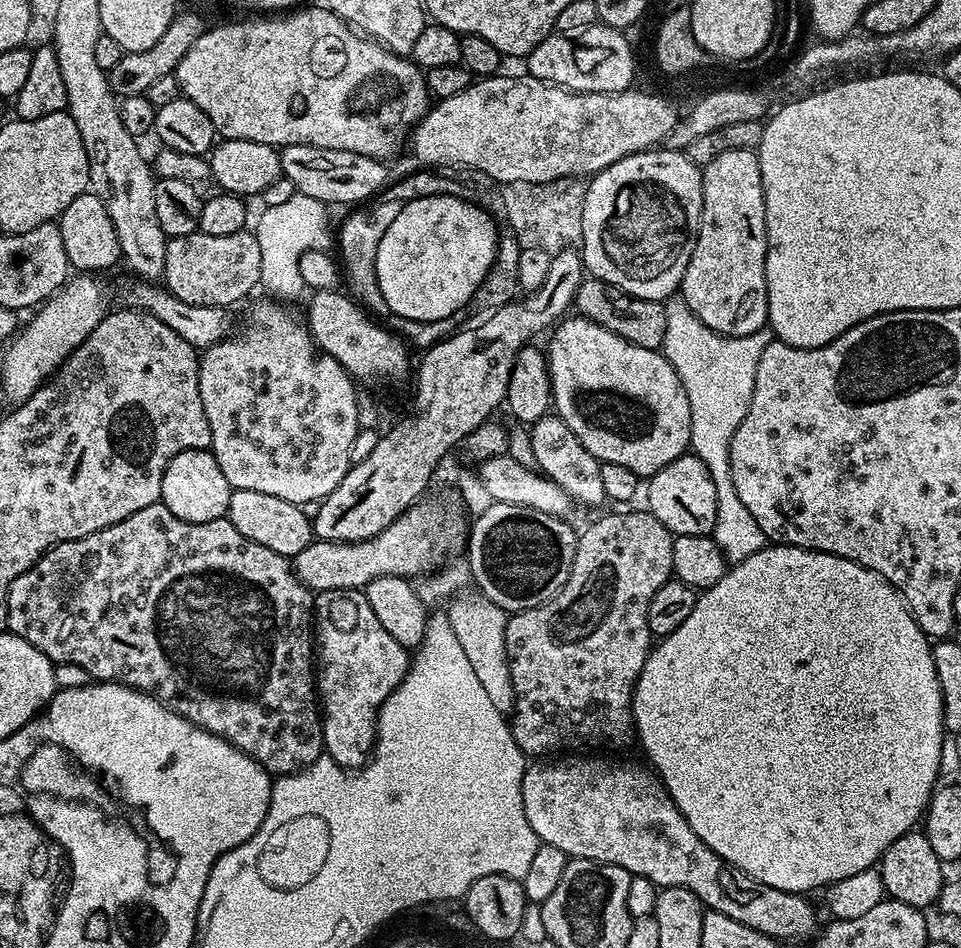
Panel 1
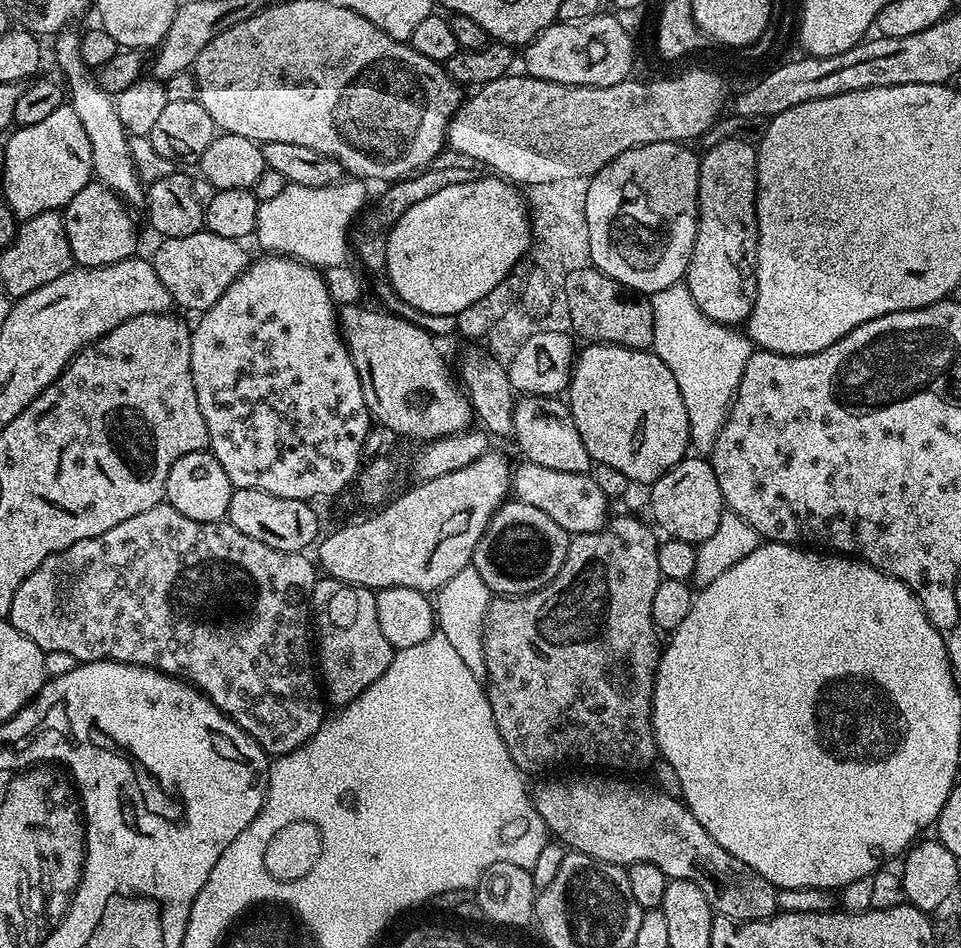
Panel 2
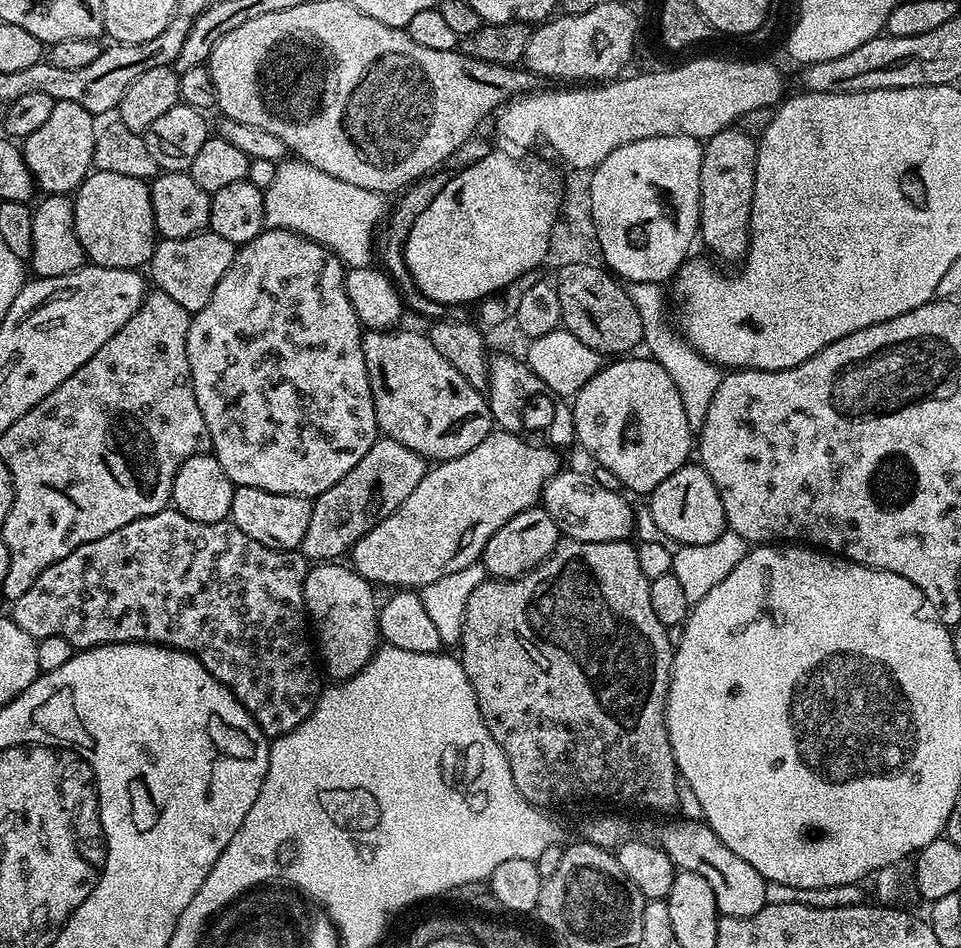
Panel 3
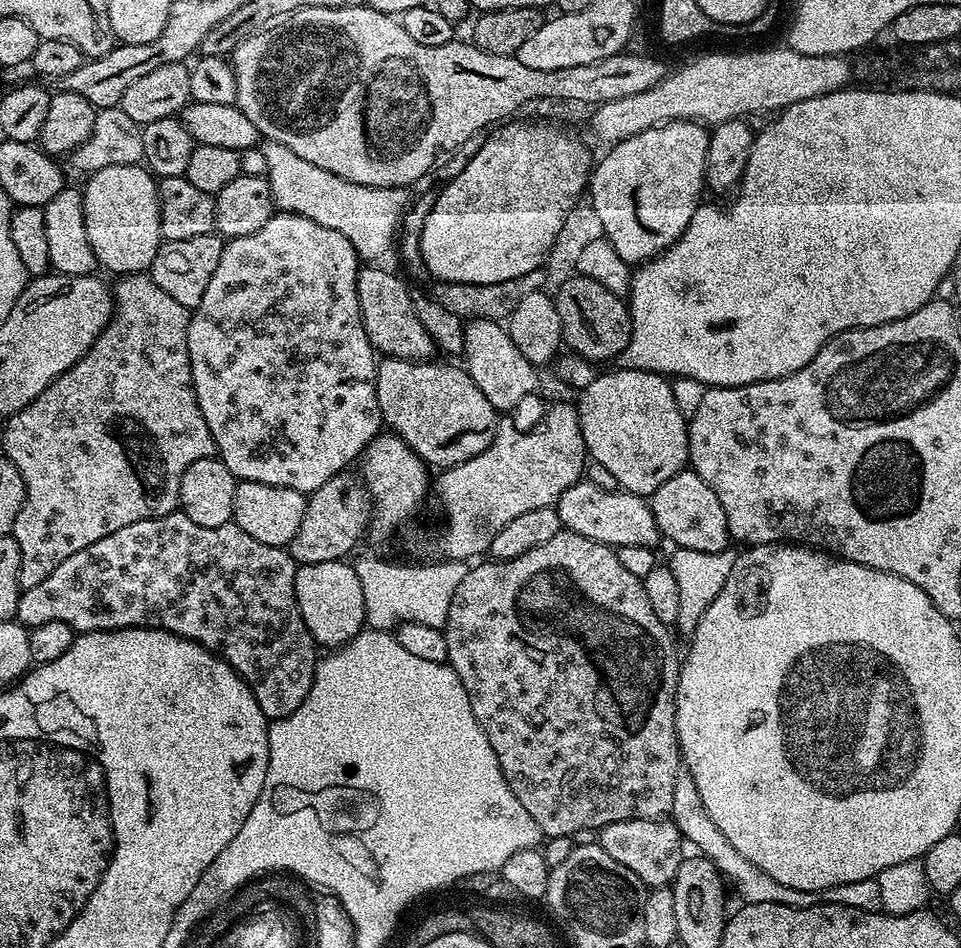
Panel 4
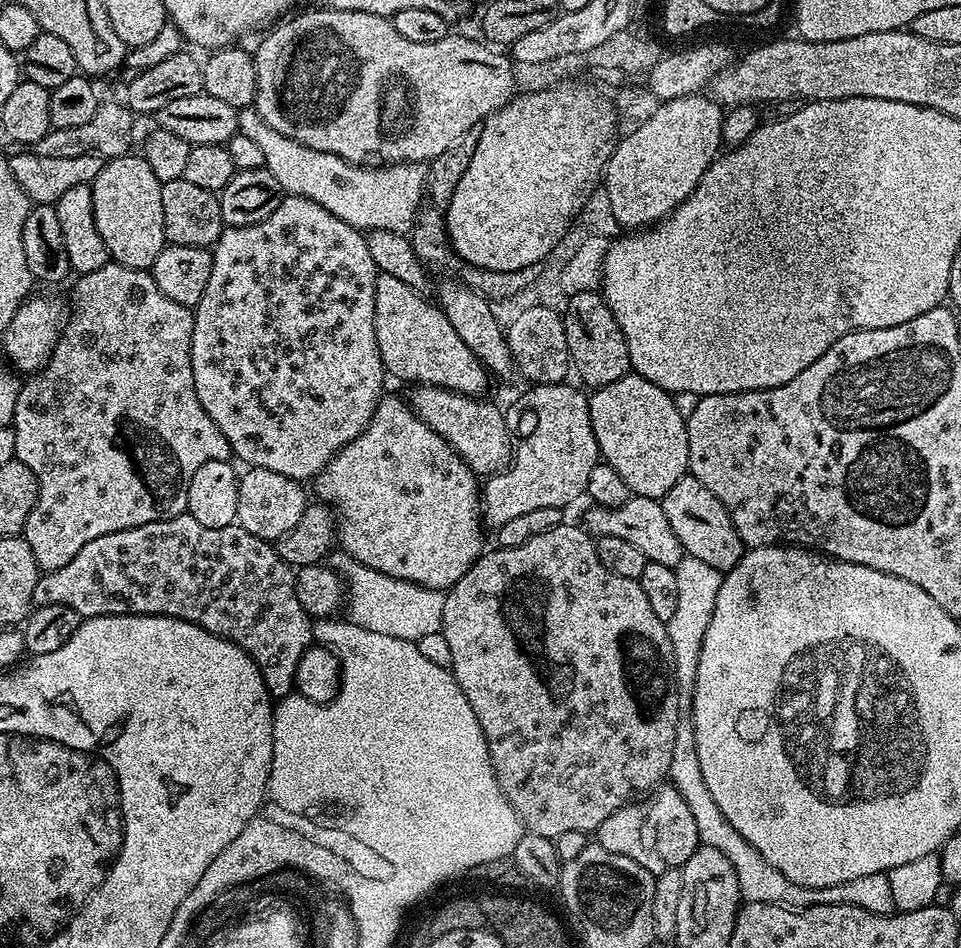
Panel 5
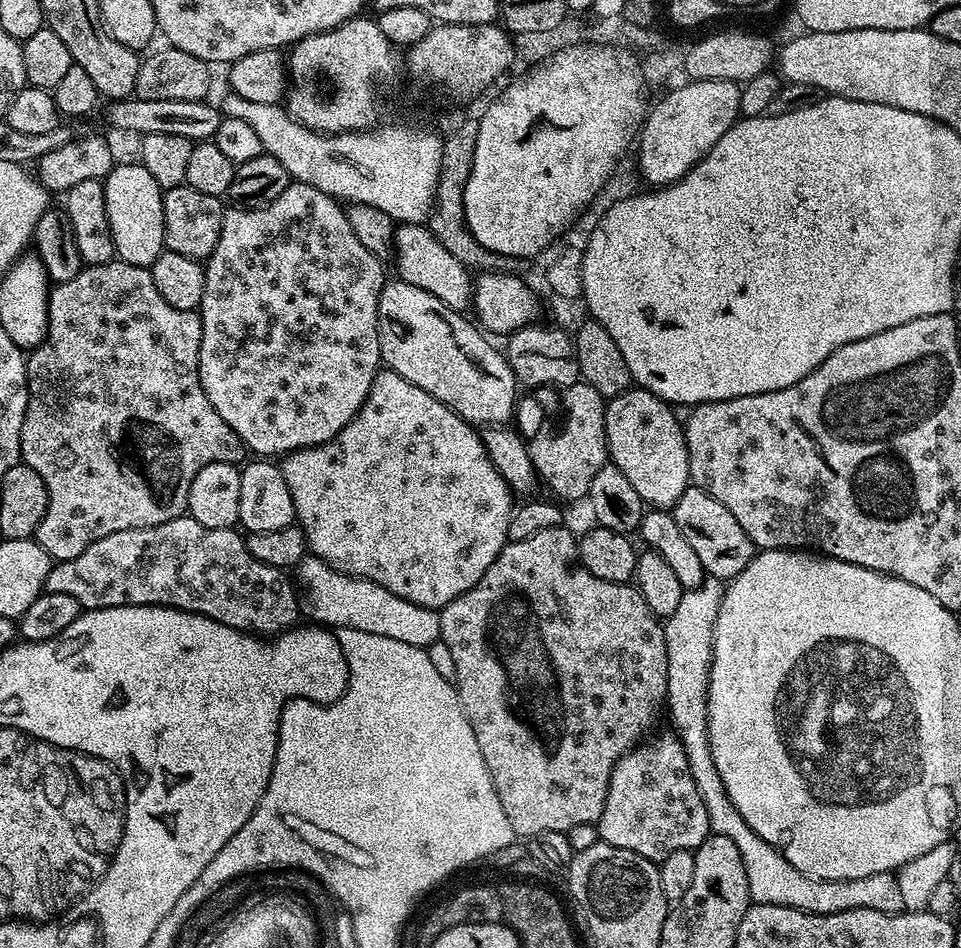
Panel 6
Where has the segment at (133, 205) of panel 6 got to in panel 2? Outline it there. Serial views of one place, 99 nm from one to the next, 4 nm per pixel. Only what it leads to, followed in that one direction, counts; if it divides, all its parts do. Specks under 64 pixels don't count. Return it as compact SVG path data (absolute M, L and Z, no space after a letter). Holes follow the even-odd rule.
M90 182L82 186L82 190L78 190L62 210L73 261L79 267L90 268L133 259L137 255L136 224L128 212L131 212L129 205L104 184Z

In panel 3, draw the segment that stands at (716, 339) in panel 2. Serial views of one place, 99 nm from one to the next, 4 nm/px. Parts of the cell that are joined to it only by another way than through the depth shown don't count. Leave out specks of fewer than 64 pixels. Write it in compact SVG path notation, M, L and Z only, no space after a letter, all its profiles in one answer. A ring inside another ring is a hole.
M638 282L628 284L627 290L634 306L638 306L638 315L642 317L643 347L648 348L647 355L657 360L662 370L666 370L666 374L670 374L674 386L678 386L678 394L682 397L682 410L686 410L686 422L690 422L693 430L699 430L702 422L706 422L706 410L710 410L710 398L714 398L714 390L718 390L718 382L722 375L720 365L693 350L674 327L670 319L670 308L666 303L664 284Z

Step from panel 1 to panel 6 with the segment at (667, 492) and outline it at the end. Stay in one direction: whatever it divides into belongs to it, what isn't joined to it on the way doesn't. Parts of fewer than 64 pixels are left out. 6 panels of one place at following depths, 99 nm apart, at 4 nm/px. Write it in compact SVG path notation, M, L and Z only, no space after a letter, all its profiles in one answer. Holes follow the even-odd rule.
M689 486L670 511L674 522L678 522L678 530L682 530L694 554L698 554L698 562L702 562L707 575L727 582L746 570L754 555L752 539L746 534L746 530L742 530L742 526L738 526L734 514L730 514L730 510L722 506L722 502L710 498L710 494L698 487Z

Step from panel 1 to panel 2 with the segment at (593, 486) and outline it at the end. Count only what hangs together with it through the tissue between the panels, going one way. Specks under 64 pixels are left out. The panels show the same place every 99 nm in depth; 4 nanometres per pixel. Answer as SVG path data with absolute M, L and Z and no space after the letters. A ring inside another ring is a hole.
M521 395L513 406L512 436L527 463L546 466L546 470L566 470L570 474L587 473L593 467L592 456L586 450L578 426L574 426L572 411L563 399Z

